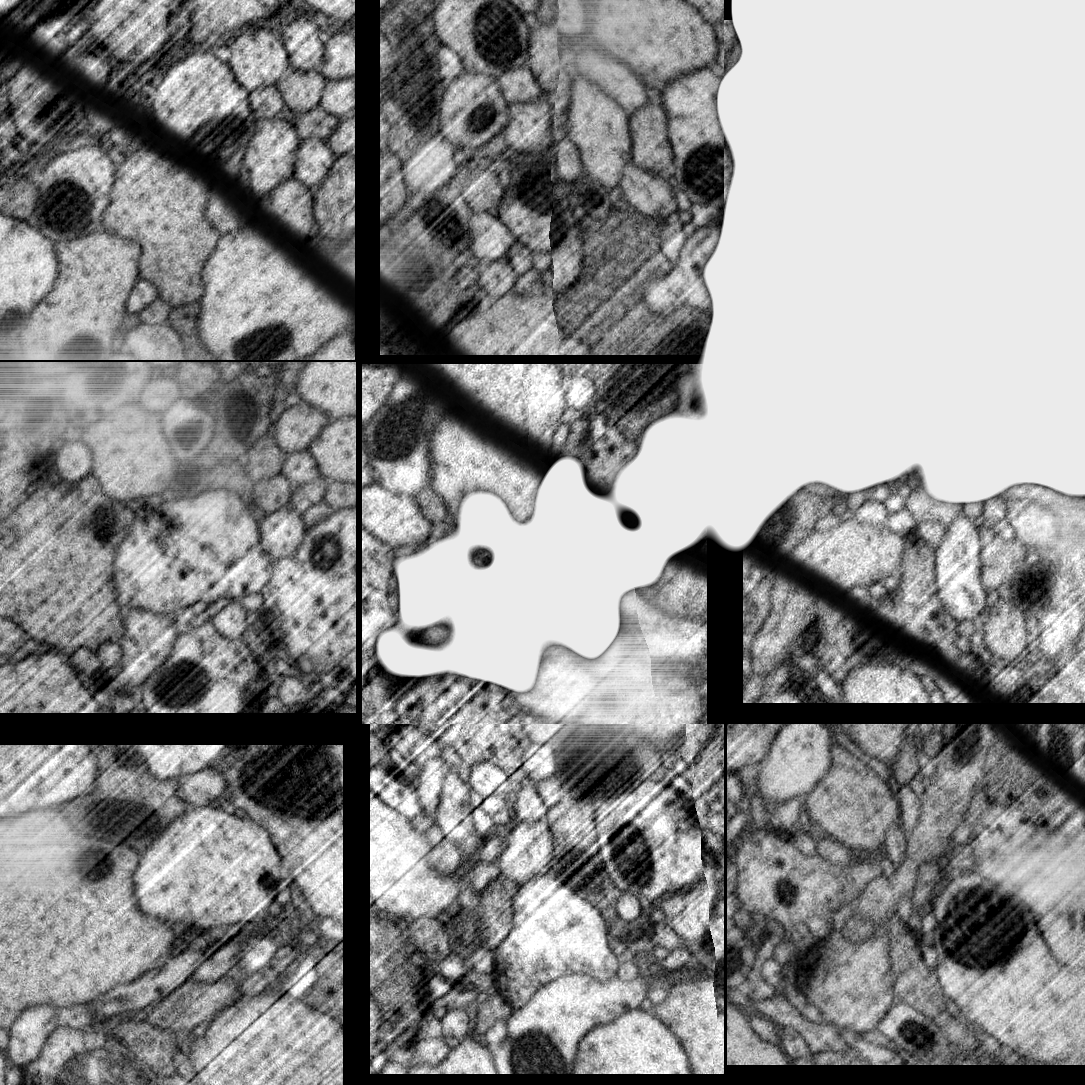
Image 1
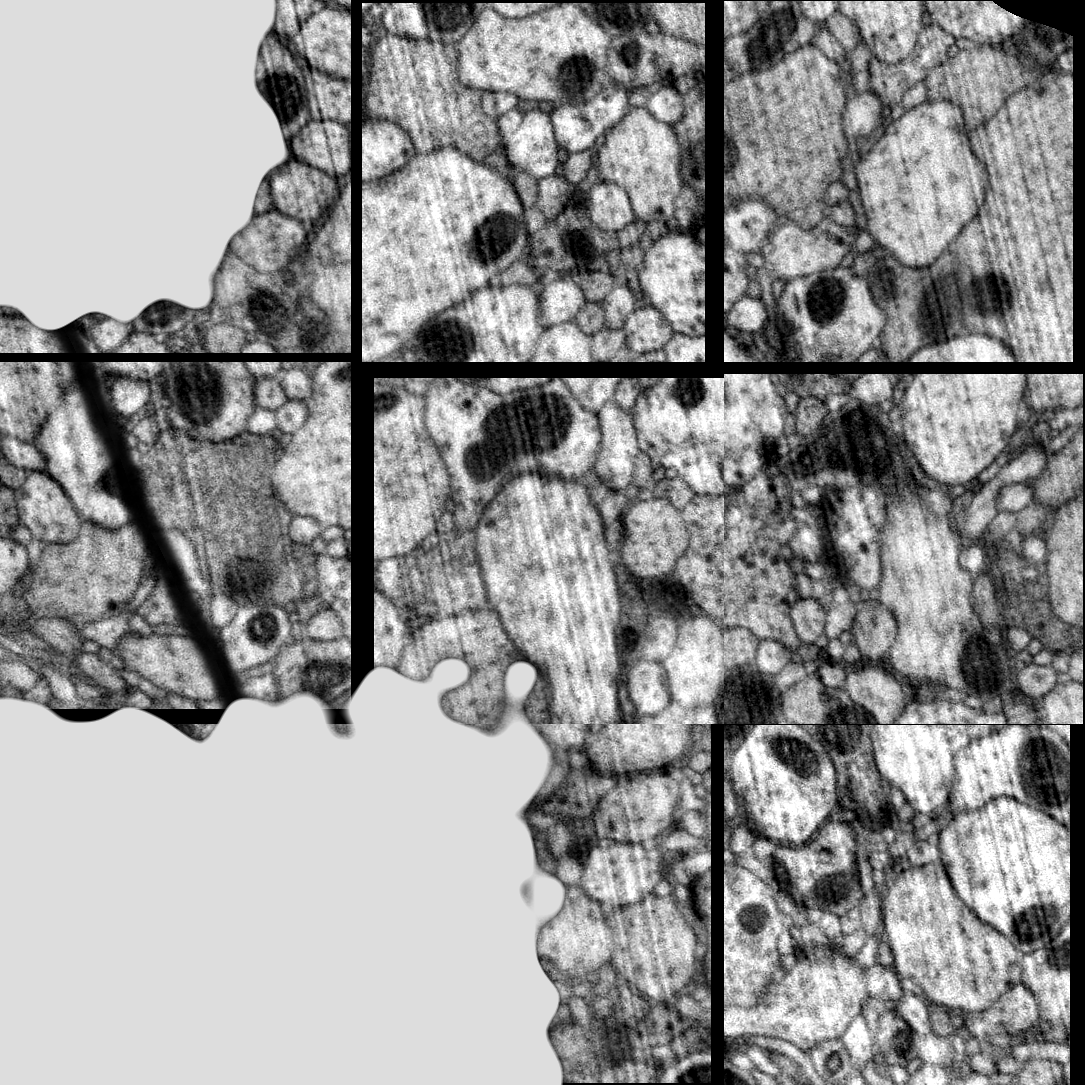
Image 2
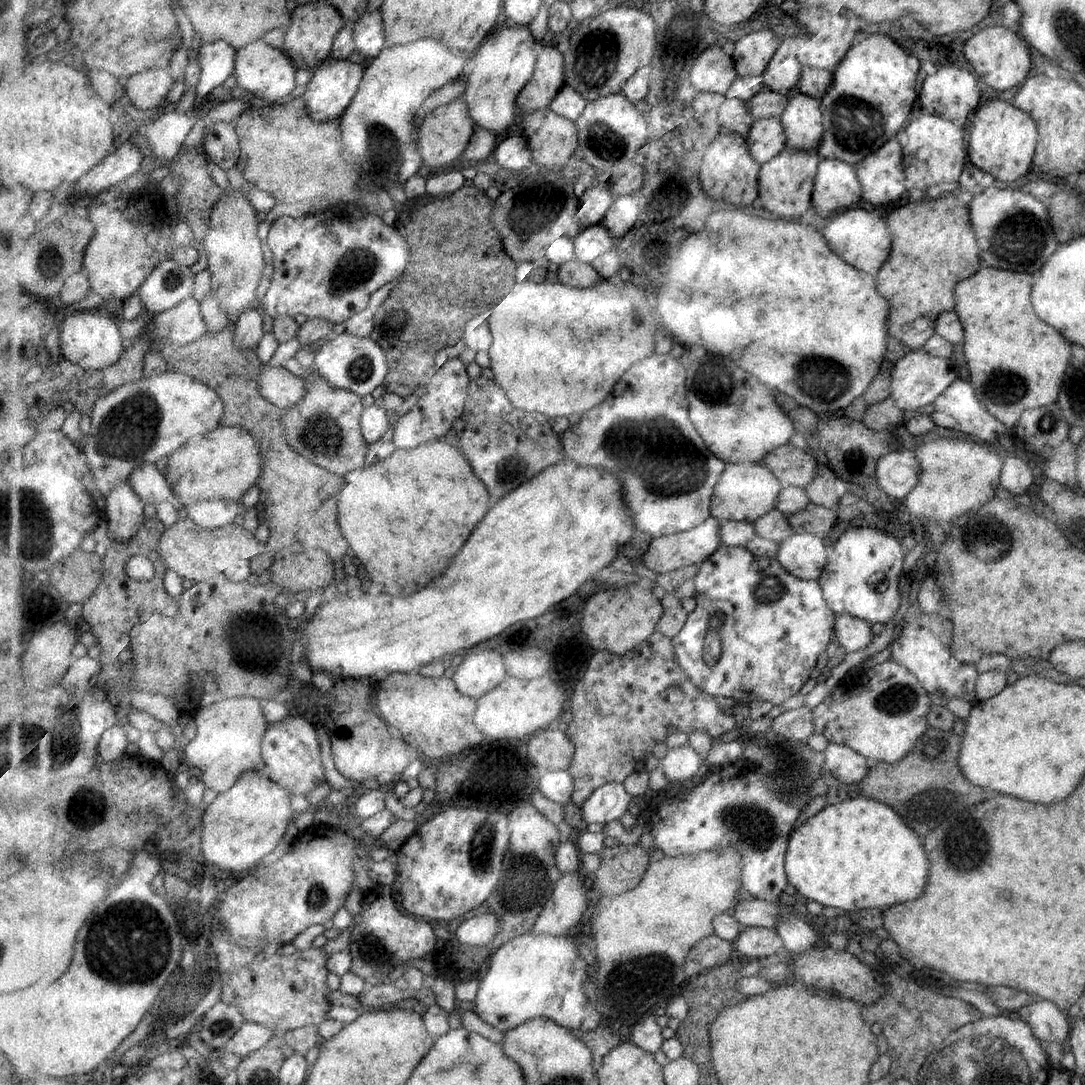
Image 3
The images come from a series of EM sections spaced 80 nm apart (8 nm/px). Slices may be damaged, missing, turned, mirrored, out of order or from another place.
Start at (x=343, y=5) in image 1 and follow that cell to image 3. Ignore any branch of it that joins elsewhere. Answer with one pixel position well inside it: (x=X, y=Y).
(x=733, y=0)

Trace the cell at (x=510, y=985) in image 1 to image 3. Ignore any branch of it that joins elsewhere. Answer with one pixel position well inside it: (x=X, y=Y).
(x=534, y=975)

